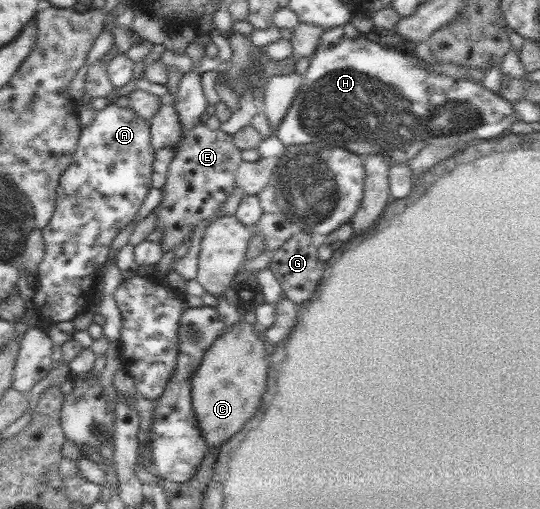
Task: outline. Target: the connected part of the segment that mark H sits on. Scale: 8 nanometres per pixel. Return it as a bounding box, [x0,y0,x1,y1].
[276,21,517,164]

